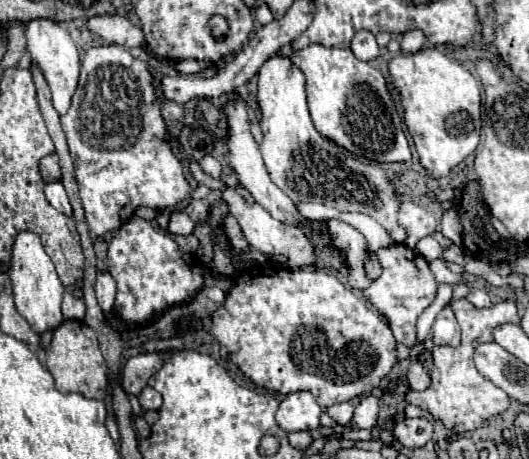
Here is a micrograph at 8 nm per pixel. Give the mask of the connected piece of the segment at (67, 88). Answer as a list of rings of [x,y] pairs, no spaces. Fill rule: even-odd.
[[[35,18],[27,24],[27,50],[33,58],[33,62],[43,70],[43,76],[51,88],[53,94],[53,106],[59,114],[65,114],[71,106],[71,96],[77,88],[77,80],[79,80],[79,54],[77,48],[69,36],[69,32],[65,28],[59,26],[59,22],[51,20],[51,18]]]

